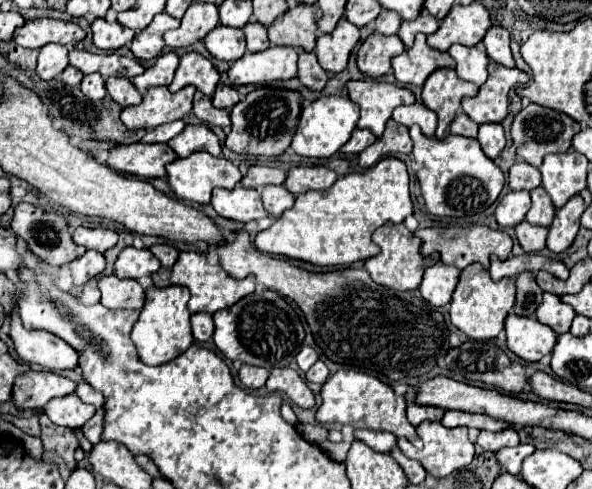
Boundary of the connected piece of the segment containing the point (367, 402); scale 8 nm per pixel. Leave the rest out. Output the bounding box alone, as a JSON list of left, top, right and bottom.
[315,371,421,447]

